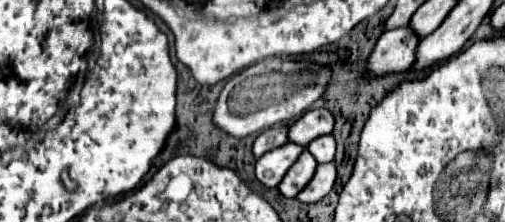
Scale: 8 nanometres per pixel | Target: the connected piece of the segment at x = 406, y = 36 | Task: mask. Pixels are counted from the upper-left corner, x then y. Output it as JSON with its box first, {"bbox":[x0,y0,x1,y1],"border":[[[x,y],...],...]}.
{"bbox":[367,27,419,77],"border":[[[409,27],[385,31],[367,57],[367,77],[383,77],[389,73],[407,71],[415,61],[415,47],[419,39]]]}

